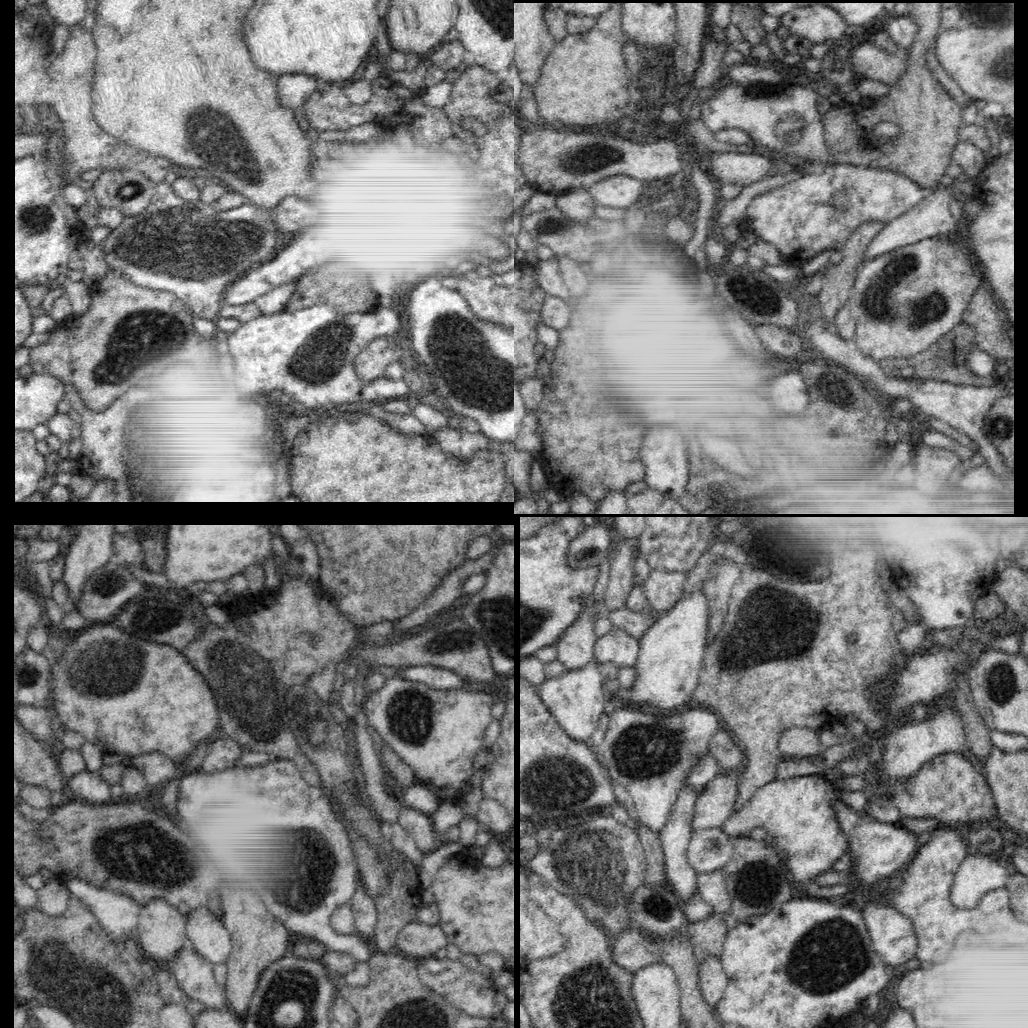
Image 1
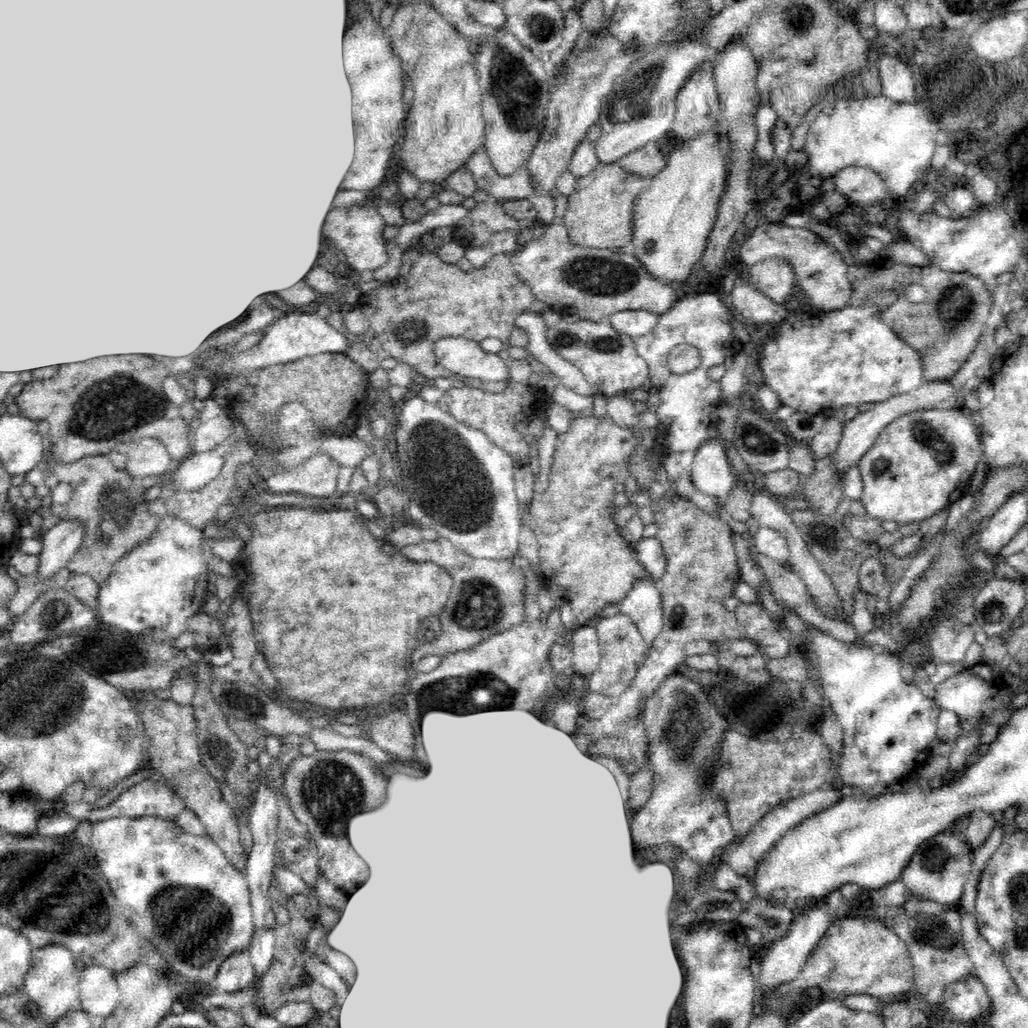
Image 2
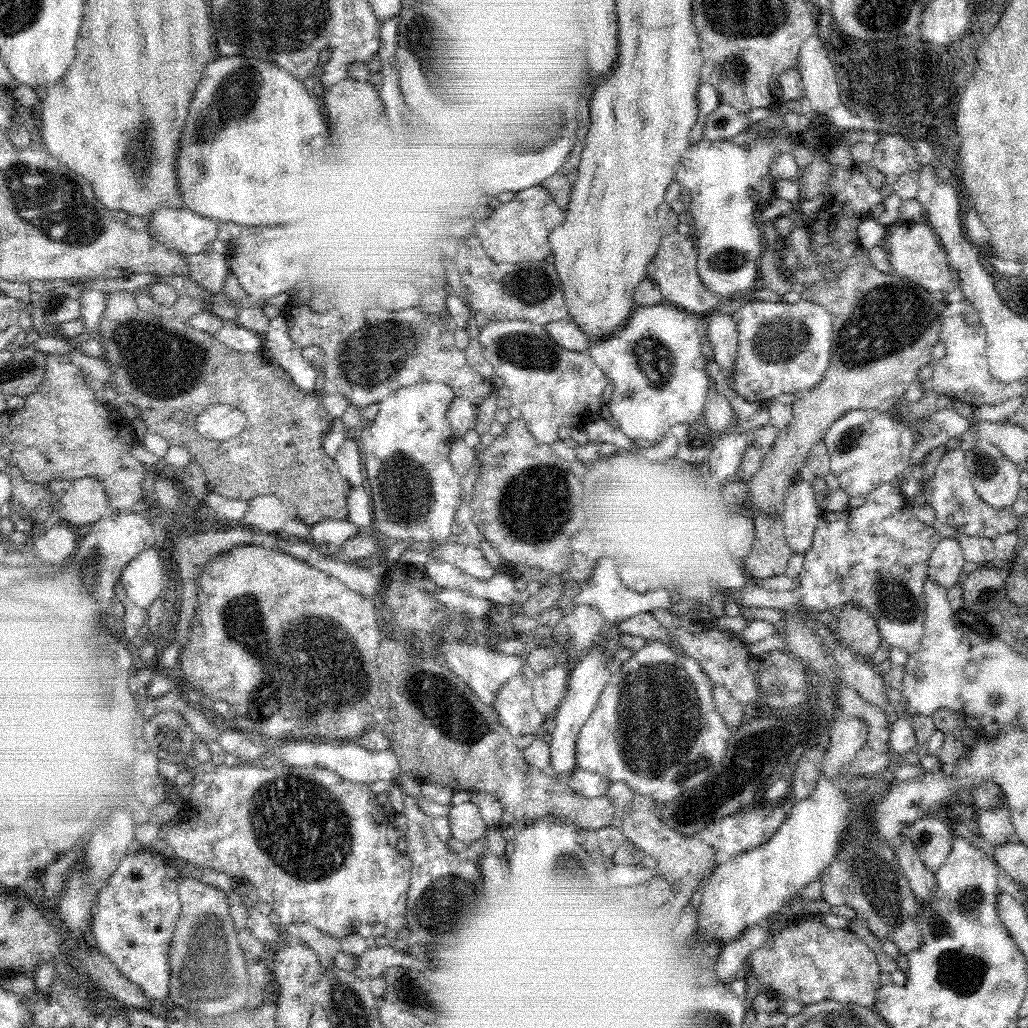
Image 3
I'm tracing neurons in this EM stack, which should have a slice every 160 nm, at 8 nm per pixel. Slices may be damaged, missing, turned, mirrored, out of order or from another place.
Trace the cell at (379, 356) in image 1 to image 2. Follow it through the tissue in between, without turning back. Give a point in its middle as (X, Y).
(317, 478)

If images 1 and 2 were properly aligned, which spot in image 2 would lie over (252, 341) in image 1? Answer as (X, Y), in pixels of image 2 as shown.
(229, 425)

